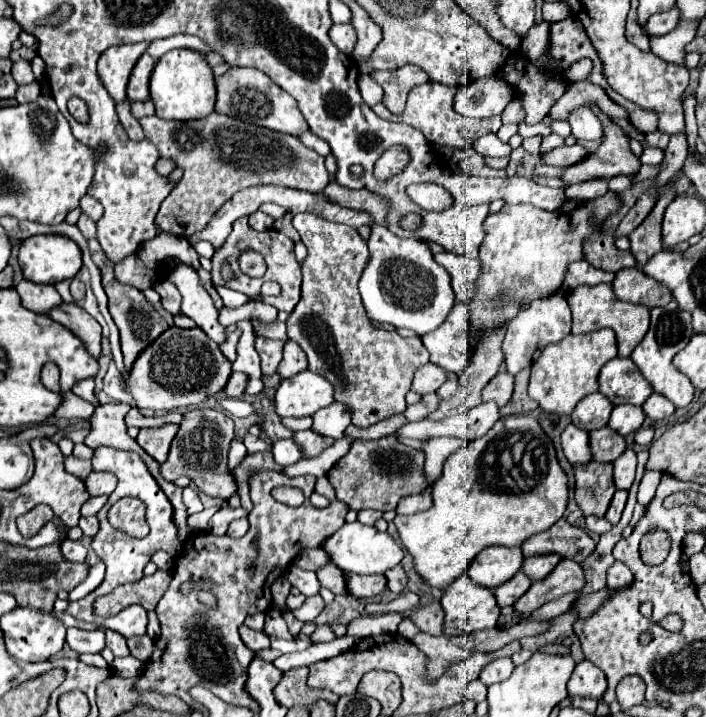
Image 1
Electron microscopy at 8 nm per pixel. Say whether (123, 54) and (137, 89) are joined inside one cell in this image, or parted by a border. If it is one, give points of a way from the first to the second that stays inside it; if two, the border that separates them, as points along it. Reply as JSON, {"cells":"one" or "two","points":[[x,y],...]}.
{"cells":"two","points":[[127,98],[127,84],[132,74],[132,69],[140,60],[140,57],[147,52]]}

